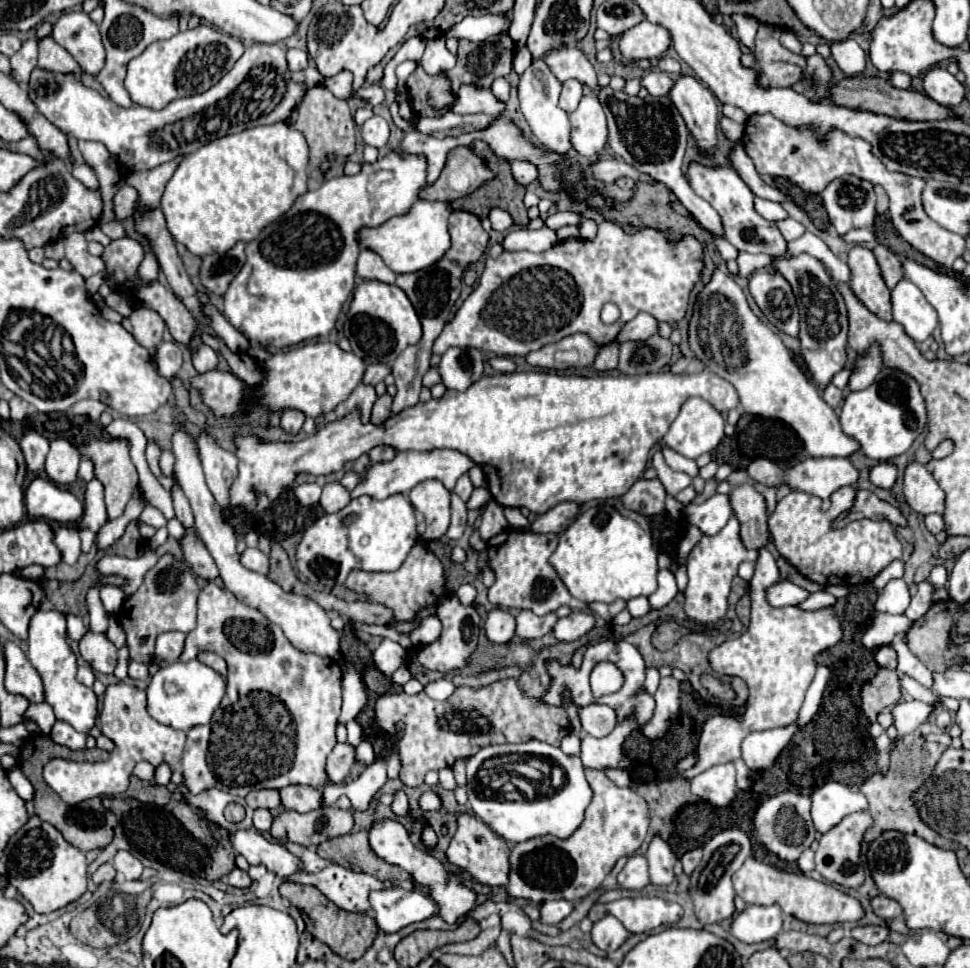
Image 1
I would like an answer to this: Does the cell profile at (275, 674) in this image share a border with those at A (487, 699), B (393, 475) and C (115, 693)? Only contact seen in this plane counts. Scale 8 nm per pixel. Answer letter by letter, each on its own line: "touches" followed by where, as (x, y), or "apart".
A: apart
B: apart
C: touches (182, 751)

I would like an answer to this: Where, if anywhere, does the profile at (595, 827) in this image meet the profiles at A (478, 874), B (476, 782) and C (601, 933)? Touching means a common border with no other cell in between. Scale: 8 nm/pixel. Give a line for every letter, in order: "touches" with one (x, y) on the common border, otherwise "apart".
A: touches (510, 865)
B: touches (576, 829)
C: apart

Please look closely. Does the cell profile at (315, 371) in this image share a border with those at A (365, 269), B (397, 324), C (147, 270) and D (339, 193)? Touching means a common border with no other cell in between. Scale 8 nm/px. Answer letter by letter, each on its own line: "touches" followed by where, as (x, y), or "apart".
A: apart
B: touches (359, 357)
C: apart
D: touches (299, 344)

